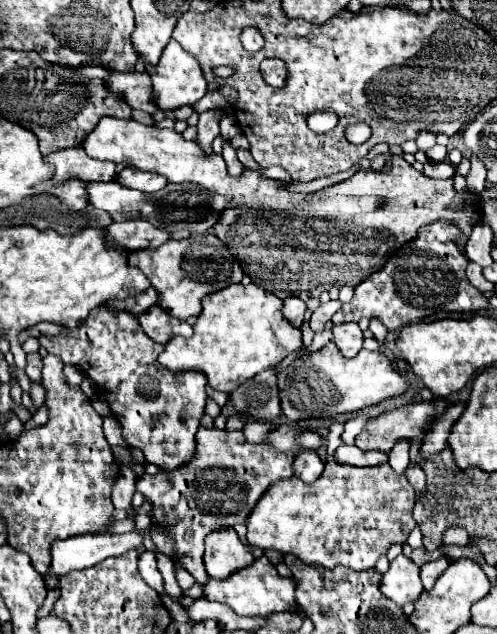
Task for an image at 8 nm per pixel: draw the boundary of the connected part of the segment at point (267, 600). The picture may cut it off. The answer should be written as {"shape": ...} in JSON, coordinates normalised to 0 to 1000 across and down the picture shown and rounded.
{"shape":[[[535,875],[519,879],[507,891],[479,897],[463,904],[455,913],[431,913],[419,910],[419,916],[406,923],[410,945],[419,948],[443,948],[463,954],[479,970],[543,970],[559,964],[588,964],[592,948],[592,913],[571,913],[555,904],[555,894],[543,888]]]}

